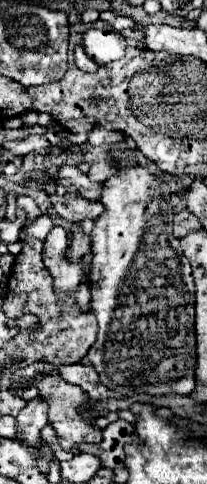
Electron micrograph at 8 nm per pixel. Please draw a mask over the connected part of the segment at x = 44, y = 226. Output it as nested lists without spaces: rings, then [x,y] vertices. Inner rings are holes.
[[[41,214],[35,222],[31,222],[29,224],[29,220],[21,226],[21,230],[27,234],[27,236],[31,236],[33,234],[33,238],[37,238],[37,240],[41,240],[41,242],[45,242],[45,236],[47,236],[47,232],[53,228],[53,220],[51,220],[51,216],[47,216],[47,214]]]

